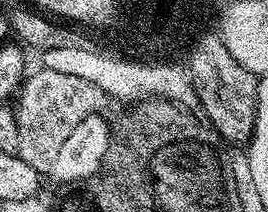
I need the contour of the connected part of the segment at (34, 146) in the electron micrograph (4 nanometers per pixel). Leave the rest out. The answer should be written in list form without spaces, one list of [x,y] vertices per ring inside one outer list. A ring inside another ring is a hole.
[[[43,67],[37,69],[25,78],[16,97],[16,123],[20,131],[17,154],[24,159],[24,163],[28,163],[28,167],[32,167],[40,175],[46,175],[49,174],[56,155],[60,155],[64,139],[72,135],[76,123],[101,114],[102,108],[108,103],[108,96],[95,83],[80,79],[79,76],[64,75],[63,72]]]

